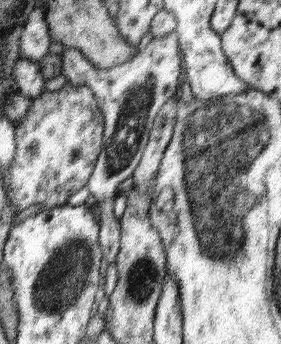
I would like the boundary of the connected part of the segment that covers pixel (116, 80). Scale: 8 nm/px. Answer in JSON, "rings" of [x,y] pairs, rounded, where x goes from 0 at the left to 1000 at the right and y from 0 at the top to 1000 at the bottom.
{"rings":[[[623,93],[544,110],[516,145],[502,145],[466,174],[391,201],[338,198],[288,151],[267,140],[224,140],[221,215],[260,247],[310,247],[359,317],[370,343],[363,390],[367,433],[302,547],[349,581],[356,648],[352,698],[363,727],[359,797],[374,802],[381,776],[413,762],[427,724],[427,645],[406,625],[406,587],[423,535],[477,503],[527,416],[527,395],[569,308],[591,291],[637,276],[651,230],[648,160]]]}

